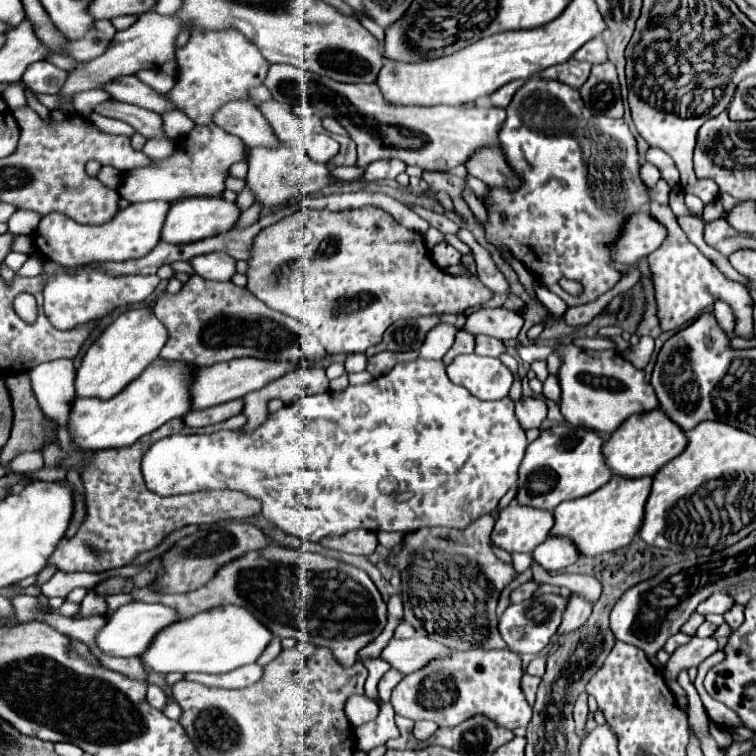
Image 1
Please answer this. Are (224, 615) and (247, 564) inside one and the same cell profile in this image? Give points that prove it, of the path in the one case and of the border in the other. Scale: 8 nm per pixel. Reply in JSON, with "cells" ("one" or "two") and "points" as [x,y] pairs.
{"cells":"two","points":[[180,619],[190,618],[195,614],[212,610],[217,606],[227,604],[242,606],[242,609],[248,610],[274,636]]}

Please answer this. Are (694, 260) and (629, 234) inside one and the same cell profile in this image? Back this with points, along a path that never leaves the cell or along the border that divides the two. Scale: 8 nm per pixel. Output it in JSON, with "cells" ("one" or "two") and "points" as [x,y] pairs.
{"cells":"two","points":[[645,210],[646,213],[650,214],[650,217],[654,218],[654,221],[661,223],[666,228],[666,236],[663,243],[647,257]]}

